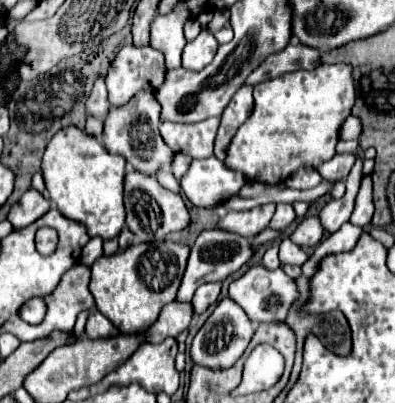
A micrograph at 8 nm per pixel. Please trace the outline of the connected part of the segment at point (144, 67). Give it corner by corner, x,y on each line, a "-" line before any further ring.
125,45
113,59
105,83
111,105
125,105
137,91
159,89
165,77
163,53
153,47

